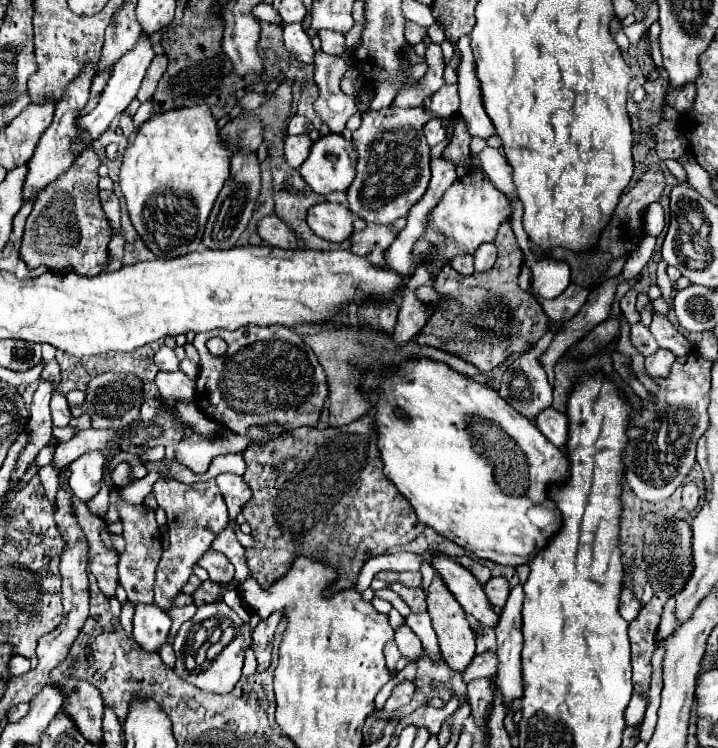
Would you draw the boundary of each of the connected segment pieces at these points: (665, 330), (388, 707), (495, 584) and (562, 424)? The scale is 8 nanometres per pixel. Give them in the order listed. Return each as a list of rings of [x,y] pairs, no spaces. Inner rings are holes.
[[[654,312],[652,316],[652,324],[650,324],[650,332],[654,334],[656,342],[660,344],[660,348],[668,348],[672,350],[676,356],[684,356],[688,352],[694,350],[692,342],[688,342],[680,332],[676,332],[676,328],[668,322],[666,316],[660,316]]]
[[[404,680],[404,682],[396,684],[396,688],[392,690],[392,694],[390,694],[390,698],[386,700],[386,704],[384,704],[382,710],[384,710],[386,714],[390,714],[390,712],[406,706],[406,704],[412,700],[414,692],[416,692],[416,688],[414,688],[414,682],[412,682],[412,680]]]
[[[498,576],[498,578],[492,578],[488,584],[484,584],[484,592],[488,596],[488,600],[498,606],[498,608],[504,608],[506,600],[508,600],[508,594],[510,594],[510,586],[508,586],[508,580]]]
[[[544,408],[544,412],[536,416],[536,426],[552,444],[556,444],[558,448],[564,448],[568,440],[568,418],[562,412],[554,408]]]

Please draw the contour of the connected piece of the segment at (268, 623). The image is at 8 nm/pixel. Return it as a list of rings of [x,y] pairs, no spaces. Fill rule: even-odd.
[[[272,612],[272,616],[260,620],[252,632],[252,650],[258,660],[258,672],[264,672],[270,666],[270,660],[272,660],[270,642],[274,638],[274,630],[276,630],[280,618],[282,618],[282,612]]]

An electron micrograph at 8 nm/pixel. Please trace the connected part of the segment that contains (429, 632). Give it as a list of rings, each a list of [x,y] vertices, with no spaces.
[[[414,612],[406,618],[406,624],[418,634],[418,638],[422,640],[422,646],[426,646],[428,654],[432,658],[436,658],[436,654],[440,654],[440,650],[438,650],[436,634],[434,634],[432,624],[430,624],[430,616],[426,612]]]

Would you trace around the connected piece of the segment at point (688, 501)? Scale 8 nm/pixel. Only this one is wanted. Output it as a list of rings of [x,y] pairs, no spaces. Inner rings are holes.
[[[688,482],[682,486],[682,502],[686,510],[694,510],[698,504],[698,498],[700,498],[700,488],[696,484]]]

